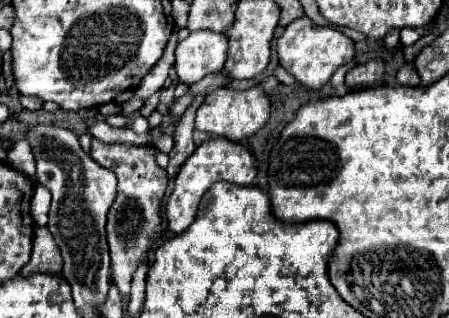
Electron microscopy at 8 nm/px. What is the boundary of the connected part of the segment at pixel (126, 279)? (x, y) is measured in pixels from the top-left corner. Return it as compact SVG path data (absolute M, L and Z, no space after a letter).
M93 138L91 144L91 158L103 168L113 170L119 180L117 198L107 214L107 244L111 252L111 284L117 286L123 296L129 294L131 280L139 264L145 262L145 258L165 234L161 202L167 190L167 172L157 164L155 154L157 148L153 144L105 144L97 138Z

